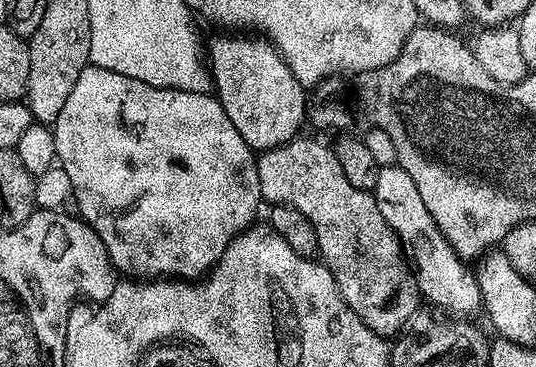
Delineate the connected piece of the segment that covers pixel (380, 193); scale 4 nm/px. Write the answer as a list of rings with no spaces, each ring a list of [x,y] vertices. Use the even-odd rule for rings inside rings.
[[[399,165],[383,166],[379,172],[379,181],[372,190],[373,199],[379,204],[379,212],[383,212],[383,220],[395,232],[405,254],[405,261],[413,271],[413,279],[417,281],[417,293],[425,298],[430,307],[438,311],[446,310],[446,315],[465,320],[476,310],[482,309],[481,293],[477,283],[477,275],[467,267],[466,259],[461,258],[455,248],[439,230],[439,224],[431,218],[427,204],[423,204],[423,196],[419,196],[419,188],[415,188],[415,180],[403,172]]]

